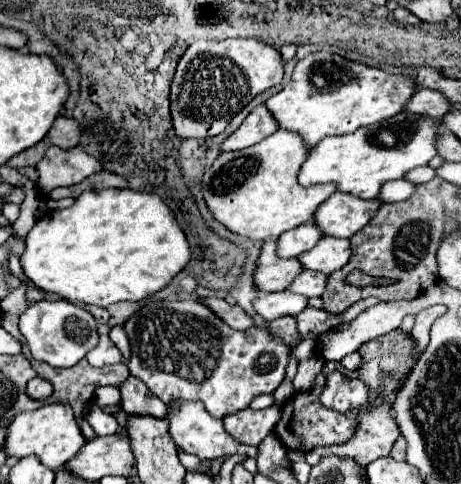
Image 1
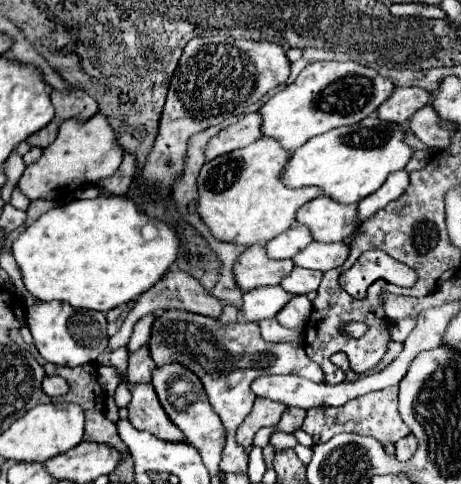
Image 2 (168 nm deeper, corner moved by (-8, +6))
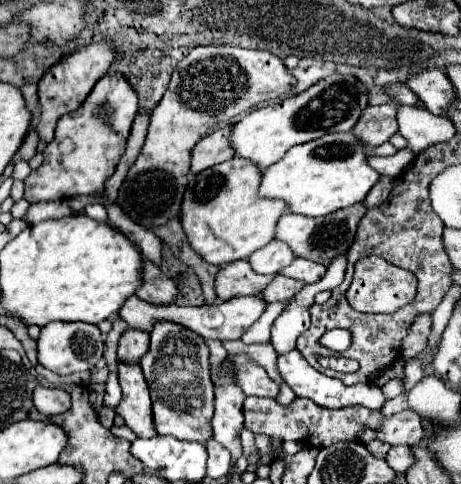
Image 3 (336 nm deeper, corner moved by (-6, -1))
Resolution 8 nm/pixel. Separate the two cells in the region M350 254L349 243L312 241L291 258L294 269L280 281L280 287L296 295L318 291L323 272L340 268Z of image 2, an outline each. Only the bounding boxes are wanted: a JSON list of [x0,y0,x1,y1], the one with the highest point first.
[[291,241,350,272],[280,267,323,295]]

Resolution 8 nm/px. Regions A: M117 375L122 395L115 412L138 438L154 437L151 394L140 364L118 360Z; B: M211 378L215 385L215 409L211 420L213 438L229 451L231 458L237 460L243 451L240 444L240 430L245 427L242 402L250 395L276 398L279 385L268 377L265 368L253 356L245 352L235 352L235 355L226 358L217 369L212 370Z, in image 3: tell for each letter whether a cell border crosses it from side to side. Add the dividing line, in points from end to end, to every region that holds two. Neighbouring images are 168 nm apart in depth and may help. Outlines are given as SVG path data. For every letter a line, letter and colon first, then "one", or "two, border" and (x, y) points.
A: one
B: two, border (230, 357), (232, 380), (246, 396)

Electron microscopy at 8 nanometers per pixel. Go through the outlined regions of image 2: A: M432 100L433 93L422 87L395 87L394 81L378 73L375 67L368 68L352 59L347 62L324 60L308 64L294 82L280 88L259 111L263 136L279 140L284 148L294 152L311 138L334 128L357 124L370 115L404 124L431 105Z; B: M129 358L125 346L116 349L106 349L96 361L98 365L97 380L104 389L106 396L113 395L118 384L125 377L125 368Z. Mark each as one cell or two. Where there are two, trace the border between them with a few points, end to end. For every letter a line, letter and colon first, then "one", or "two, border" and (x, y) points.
A: two, border (395, 87), (387, 99), (374, 112), (375, 114)
B: two, border (99, 367), (112, 365), (122, 378)

